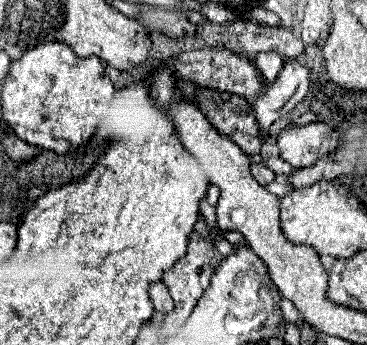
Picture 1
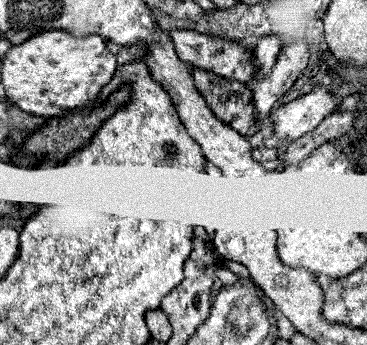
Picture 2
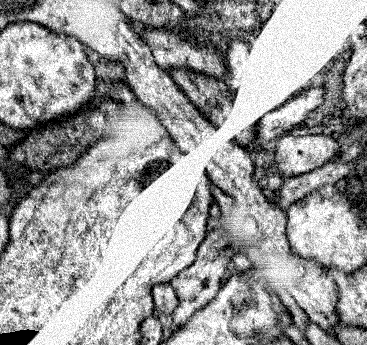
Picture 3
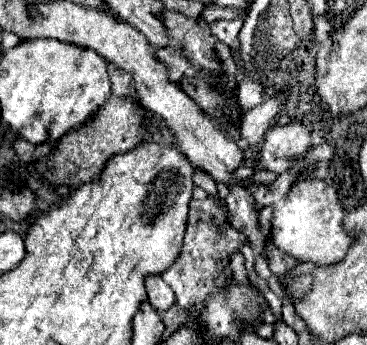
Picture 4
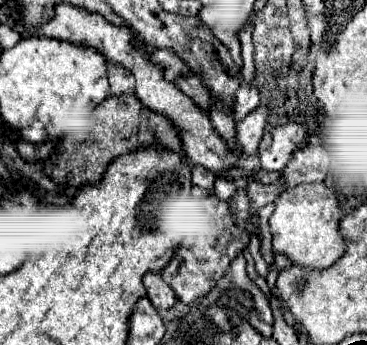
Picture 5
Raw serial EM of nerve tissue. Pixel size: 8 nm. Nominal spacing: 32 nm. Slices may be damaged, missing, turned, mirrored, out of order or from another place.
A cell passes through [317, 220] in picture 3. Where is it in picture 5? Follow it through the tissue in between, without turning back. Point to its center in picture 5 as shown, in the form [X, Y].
[305, 224]

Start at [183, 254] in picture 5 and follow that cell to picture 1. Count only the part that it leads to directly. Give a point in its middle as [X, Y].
[188, 280]

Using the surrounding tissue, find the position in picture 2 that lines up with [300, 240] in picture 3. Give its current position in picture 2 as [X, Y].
[289, 256]

